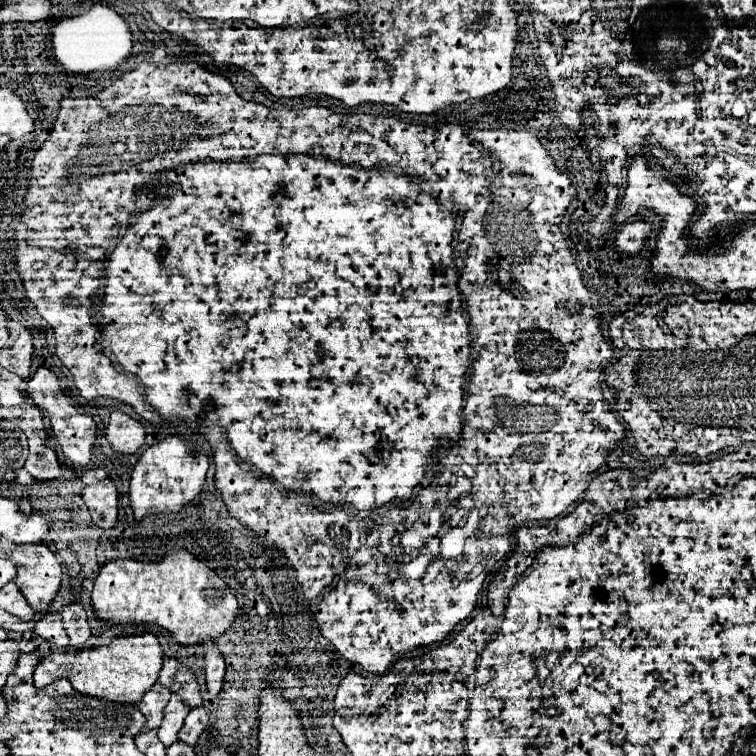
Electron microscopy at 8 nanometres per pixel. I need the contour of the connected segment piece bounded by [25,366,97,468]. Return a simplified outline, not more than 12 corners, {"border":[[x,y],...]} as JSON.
{"border":[[44,366],[27,380],[27,400],[51,424],[65,462],[87,468],[97,424],[79,414]]}

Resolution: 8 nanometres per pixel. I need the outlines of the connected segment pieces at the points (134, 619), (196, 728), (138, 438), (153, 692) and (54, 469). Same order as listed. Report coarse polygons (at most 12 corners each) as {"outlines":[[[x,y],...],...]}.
{"outlines":[[[185,548],[109,560],[91,602],[109,624],[153,622],[181,644],[239,614],[223,578]],[[195,706],[187,714],[179,738],[195,746],[209,724],[209,708]],[[113,410],[105,436],[121,454],[145,442],[145,426]],[[153,684],[139,702],[145,728],[159,728],[171,690]],[[43,442],[47,456],[29,456],[25,470],[35,480],[61,474],[55,452]]]}

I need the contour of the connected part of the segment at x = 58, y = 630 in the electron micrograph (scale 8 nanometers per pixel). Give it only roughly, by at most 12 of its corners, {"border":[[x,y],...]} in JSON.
{"border":[[61,614],[43,616],[33,630],[37,636],[63,648],[69,636]]}

